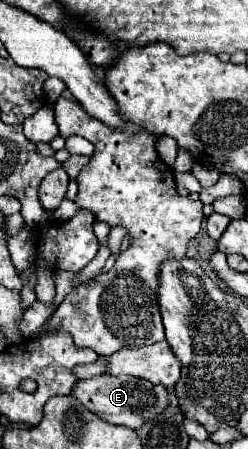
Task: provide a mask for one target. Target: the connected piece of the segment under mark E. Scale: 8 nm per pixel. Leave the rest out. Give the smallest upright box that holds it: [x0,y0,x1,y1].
[73,374,169,430]

